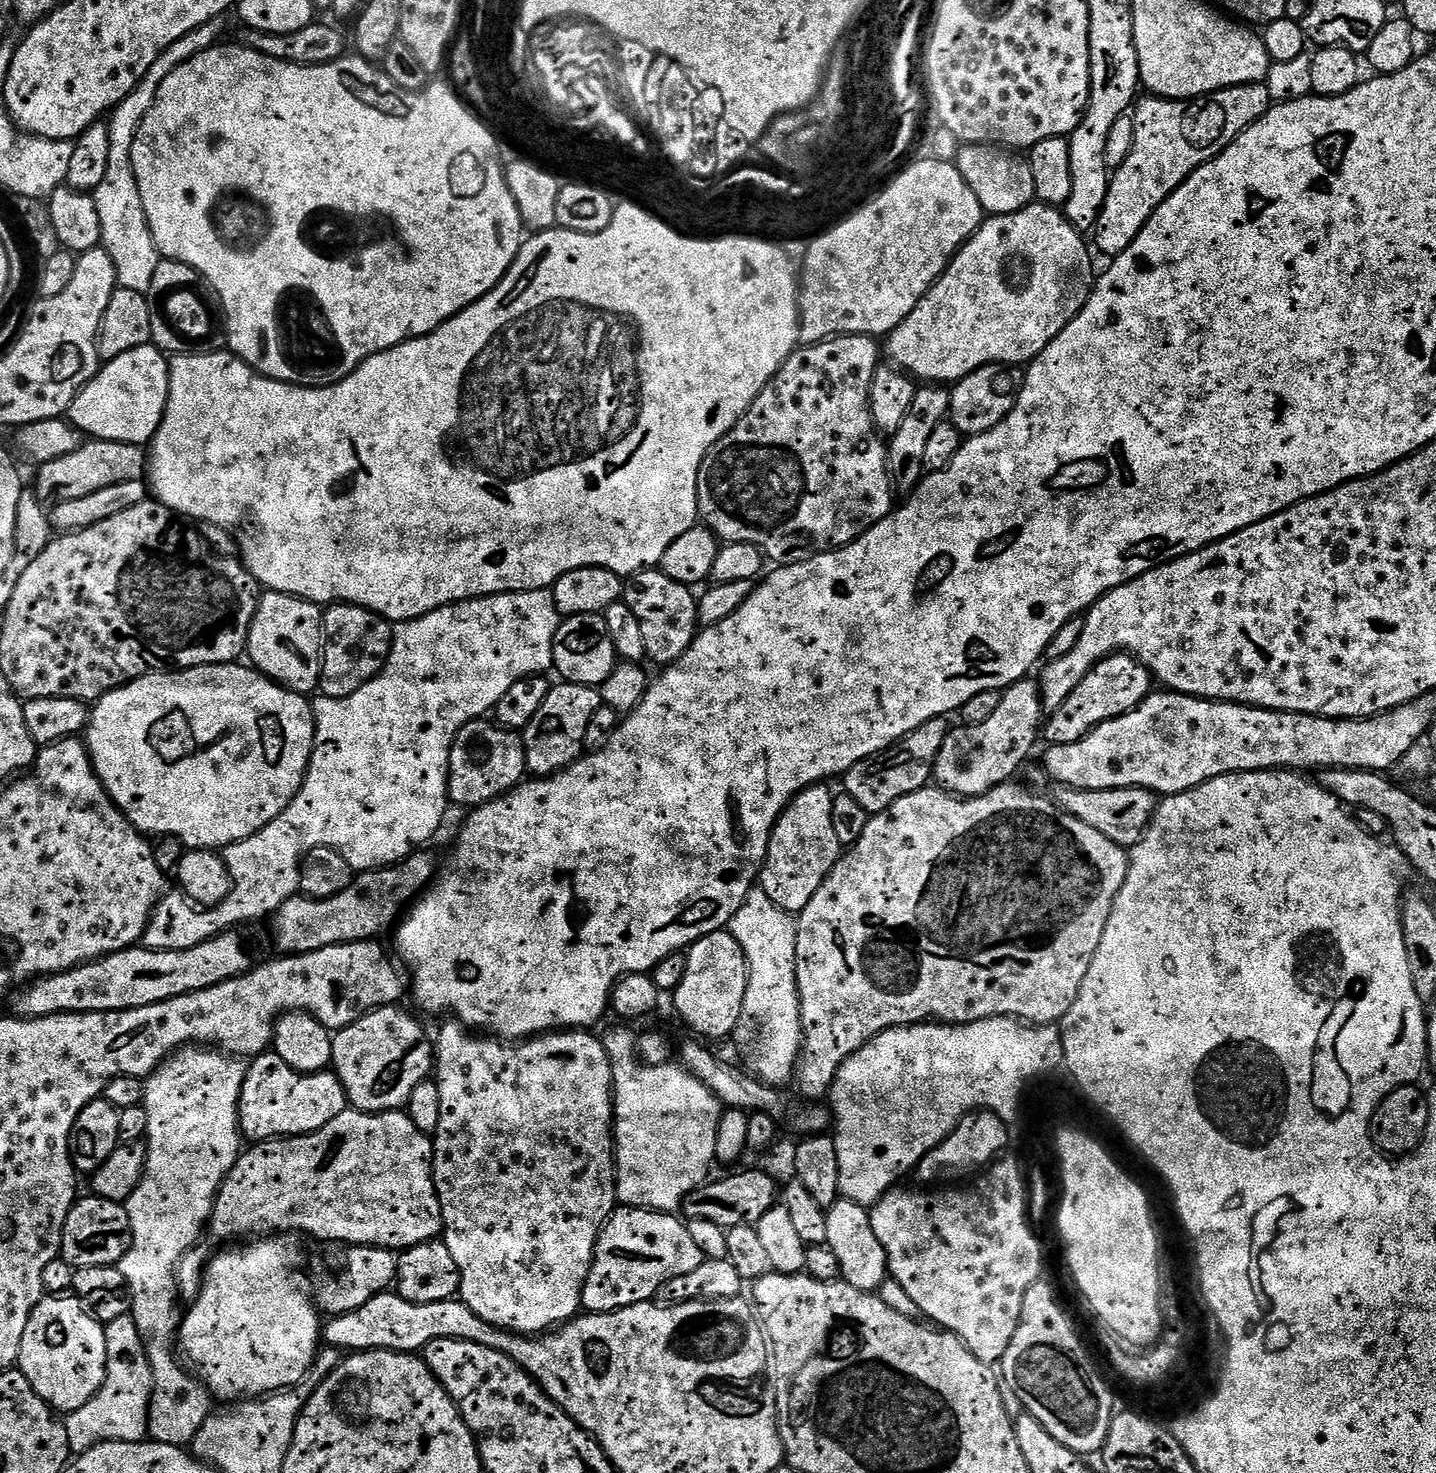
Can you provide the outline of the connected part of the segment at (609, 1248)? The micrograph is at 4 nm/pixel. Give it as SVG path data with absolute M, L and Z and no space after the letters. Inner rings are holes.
M627 1206L617 1207L612 1217L604 1223L604 1229L600 1231L600 1237L596 1243L596 1254L592 1257L592 1269L588 1271L586 1278L586 1286L582 1290L582 1308L585 1313L595 1314L598 1312L617 1312L619 1308L626 1306L634 1306L635 1304L647 1304L659 1293L661 1286L670 1278L674 1278L678 1274L690 1274L690 1270L694 1270L704 1261L702 1250L698 1250L698 1245L694 1243L694 1238L690 1238L690 1230L687 1223L683 1219L675 1220L675 1215L666 1212L657 1212L651 1208L629 1208Z

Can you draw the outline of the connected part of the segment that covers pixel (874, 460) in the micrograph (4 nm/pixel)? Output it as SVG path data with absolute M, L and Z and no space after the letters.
M862 334L832 336L820 344L805 344L797 347L796 351L790 354L790 358L786 358L786 362L778 370L778 374L774 374L774 378L764 387L762 394L758 394L758 398L754 398L754 402L746 410L746 414L742 414L740 421L723 438L714 442L714 446L708 451L702 462L700 473L696 479L696 497L700 511L699 519L702 521L703 527L709 528L721 541L729 544L750 542L754 546L758 546L773 565L783 566L796 564L800 560L809 560L814 555L813 550L826 552L851 544L858 535L857 530L863 529L869 524L876 524L892 513L894 489L892 477L888 474L888 446L874 431L872 411L868 405L872 379L876 373L876 367L882 362L882 348L881 345L879 348L876 344L879 343L873 337Z

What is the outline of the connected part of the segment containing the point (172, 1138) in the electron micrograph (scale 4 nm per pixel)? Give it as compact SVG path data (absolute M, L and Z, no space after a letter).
M185 1046L176 1049L144 1080L142 1107L146 1110L148 1127L144 1173L126 1201L132 1244L118 1267L126 1278L128 1293L132 1296L130 1315L138 1326L144 1349L150 1358L152 1397L148 1407L147 1439L179 1448L191 1445L198 1430L202 1430L202 1422L206 1422L206 1418L214 1411L214 1397L204 1381L189 1371L178 1351L182 1319L182 1304L180 1308L181 1301L178 1299L178 1269L181 1258L197 1247L199 1240L196 1239L211 1221L212 1208L222 1182L240 1157L240 1095L247 1073L248 1064L243 1059L229 1056L212 1046Z

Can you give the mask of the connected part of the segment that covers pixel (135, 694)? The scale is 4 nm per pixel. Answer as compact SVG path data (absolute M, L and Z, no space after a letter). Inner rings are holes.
M240 662L203 664L197 668L152 672L148 676L107 692L105 696L95 701L86 729L88 756L109 798L120 809L120 813L140 832L152 838L173 836L174 839L181 840L185 844L183 847L188 850L223 850L229 844L250 838L250 834L258 834L258 830L274 822L274 818L278 818L278 814L282 814L282 810L286 810L286 806L290 806L290 802L298 794L314 750L316 723L312 713L312 700L305 693L292 692L289 688L282 687L255 668L251 666L243 668L242 665Z

